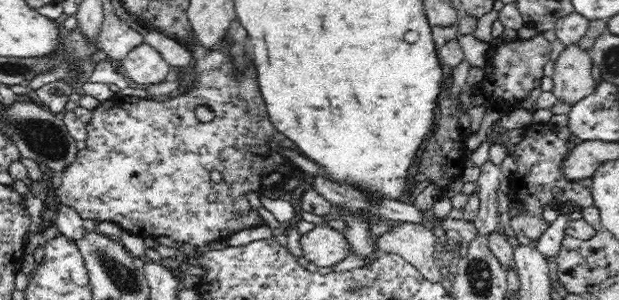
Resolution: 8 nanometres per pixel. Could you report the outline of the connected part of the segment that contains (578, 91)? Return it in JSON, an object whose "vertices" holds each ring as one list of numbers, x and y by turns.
{"vertices":[[577,43,566,45,555,62,552,92,557,99,575,104,595,90,591,51]]}

